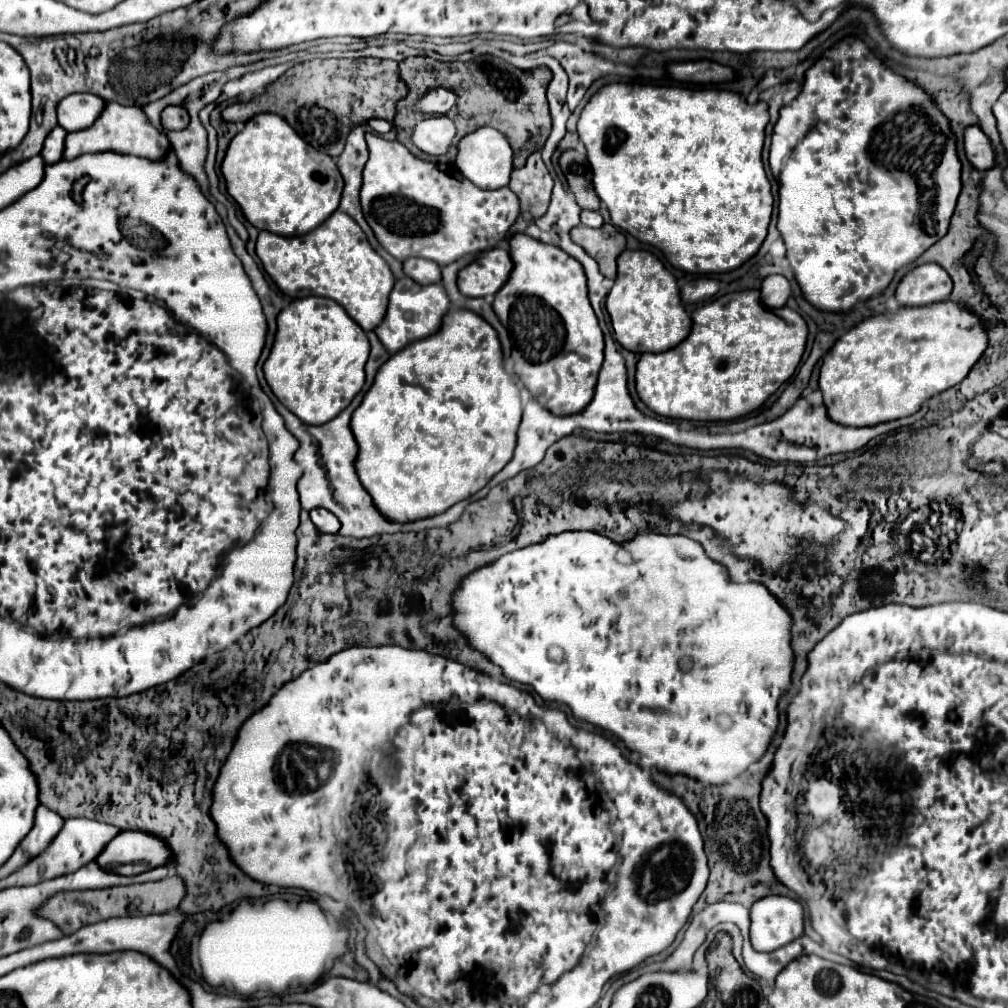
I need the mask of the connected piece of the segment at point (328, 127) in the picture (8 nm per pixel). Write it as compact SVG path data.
M317 58L289 68L265 94L261 94L261 98L231 104L221 114L227 122L247 122L255 114L275 112L285 118L307 144L337 158L343 152L345 138L353 126L373 118L393 122L397 114L395 106L405 94L407 86L399 78L399 64L395 60Z

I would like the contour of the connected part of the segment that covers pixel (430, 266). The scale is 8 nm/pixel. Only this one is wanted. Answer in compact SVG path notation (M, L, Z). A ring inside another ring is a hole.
M409 258L403 262L405 276L413 278L417 284L433 284L441 282L441 268L439 264L425 260L425 258Z

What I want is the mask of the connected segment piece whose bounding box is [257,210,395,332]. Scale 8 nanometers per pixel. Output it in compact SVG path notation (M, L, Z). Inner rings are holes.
M337 210L317 230L297 238L283 238L263 230L257 238L257 256L285 296L307 298L315 294L331 298L341 304L365 332L381 324L395 278L351 216Z

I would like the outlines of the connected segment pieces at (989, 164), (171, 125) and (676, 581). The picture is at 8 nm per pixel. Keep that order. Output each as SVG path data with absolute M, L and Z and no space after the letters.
M969 126L965 130L965 154L977 170L995 168L995 150L989 136L985 136L979 126Z
M167 106L161 112L161 122L165 130L183 130L189 124L189 114L183 106Z
M563 532L549 536L541 544L509 552L497 562L469 574L461 582L459 590L453 594L453 624L467 636L473 648L483 652L493 664L503 664L503 672L509 680L533 686L543 700L567 704L573 710L575 718L613 732L625 742L627 748L647 758L651 764L655 764L655 768L669 774L685 774L709 784L729 782L763 758L769 746L769 738L779 724L777 702L779 696L789 688L793 670L793 650L789 644L791 616L763 584L745 582L733 585L735 582L729 580L725 566L707 558L701 544L697 544L695 540L689 540L685 536L639 534L633 542L621 544L621 548L617 546L619 544L595 532Z

